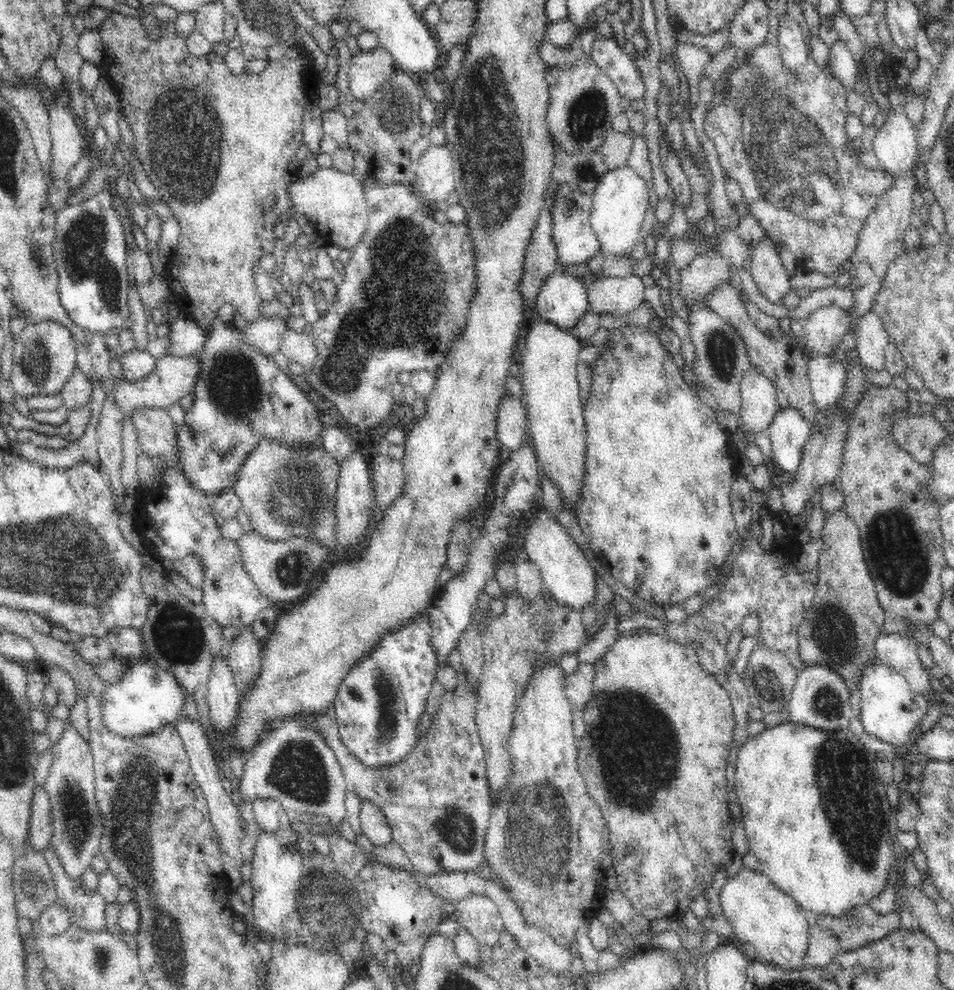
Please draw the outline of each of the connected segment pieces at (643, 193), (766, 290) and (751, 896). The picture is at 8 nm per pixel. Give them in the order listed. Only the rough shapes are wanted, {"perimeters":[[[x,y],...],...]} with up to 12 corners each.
{"perimeters":[[[626,165],[602,175],[589,219],[601,252],[628,256],[654,202]],[[768,235],[753,247],[751,274],[780,303],[790,276]],[[759,870],[721,889],[734,941],[802,968],[806,912]]]}

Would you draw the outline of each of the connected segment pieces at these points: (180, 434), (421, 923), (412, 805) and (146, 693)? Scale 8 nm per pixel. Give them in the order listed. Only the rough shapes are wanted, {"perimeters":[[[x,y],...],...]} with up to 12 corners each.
{"perimeters":[[[211,324],[177,466],[212,498],[262,438],[322,446],[273,358]],[[340,835],[330,860],[399,966],[455,906]],[[464,666],[407,761],[306,715],[414,869],[475,872],[493,798]],[[138,662],[100,696],[102,720],[132,738],[175,724],[186,690]]]}

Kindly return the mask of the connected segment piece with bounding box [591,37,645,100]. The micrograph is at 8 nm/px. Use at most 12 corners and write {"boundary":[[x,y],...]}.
{"boundary":[[600,37],[591,54],[622,97],[645,96],[639,69],[614,37]]}

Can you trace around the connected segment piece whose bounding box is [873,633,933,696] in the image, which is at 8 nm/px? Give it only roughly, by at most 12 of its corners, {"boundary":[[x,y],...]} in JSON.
{"boundary":[[880,633],[875,656],[903,674],[912,692],[933,691],[918,646],[896,633]]}

